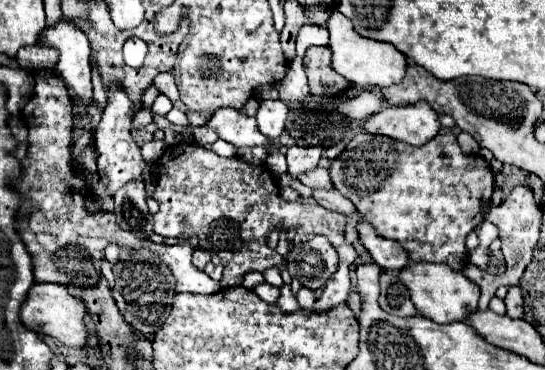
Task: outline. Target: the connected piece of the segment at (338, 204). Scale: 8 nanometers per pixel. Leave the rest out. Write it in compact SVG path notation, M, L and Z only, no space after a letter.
M316 190L316 192L314 192L314 200L316 200L320 206L328 208L328 210L334 210L334 212L344 214L346 218L358 214L356 206L354 206L346 196L342 196L342 194L336 192L336 190Z

